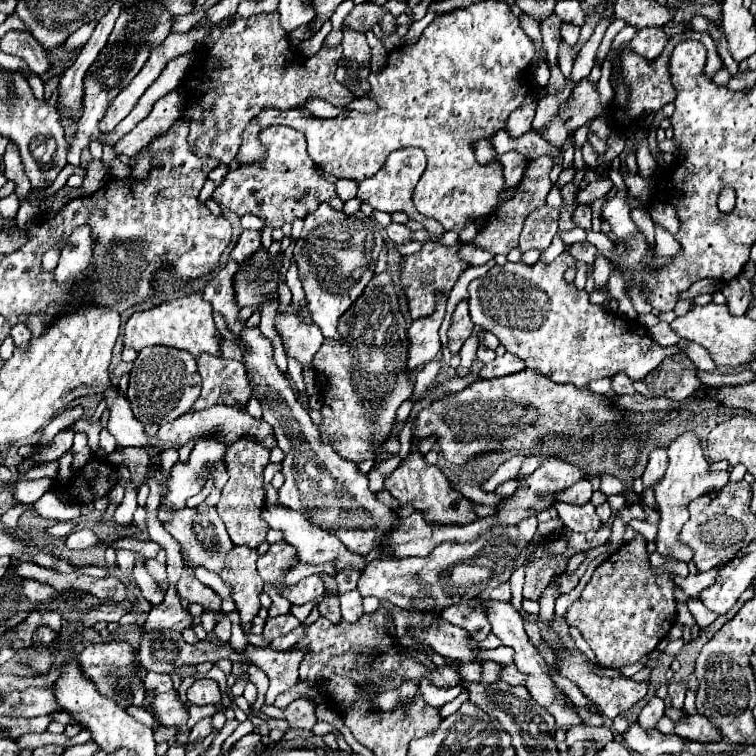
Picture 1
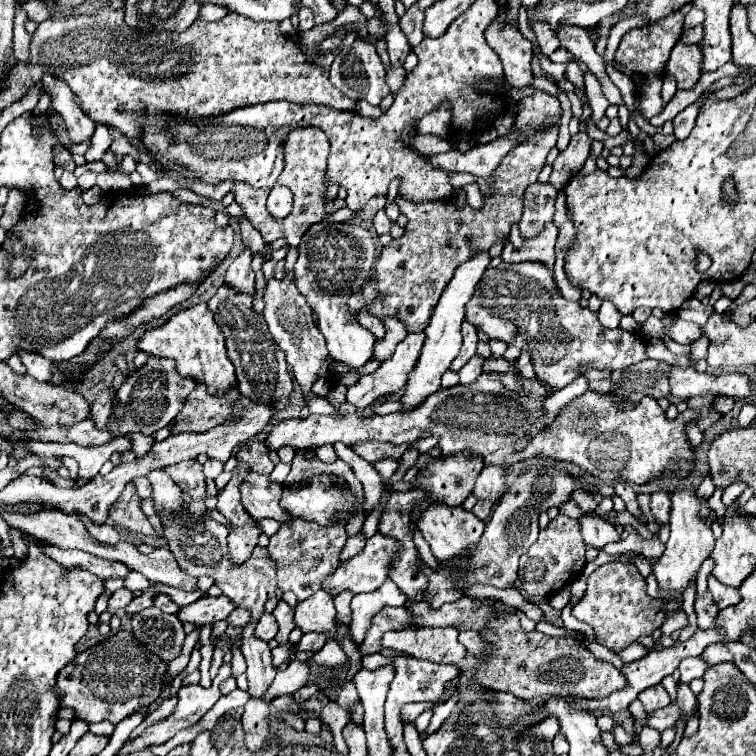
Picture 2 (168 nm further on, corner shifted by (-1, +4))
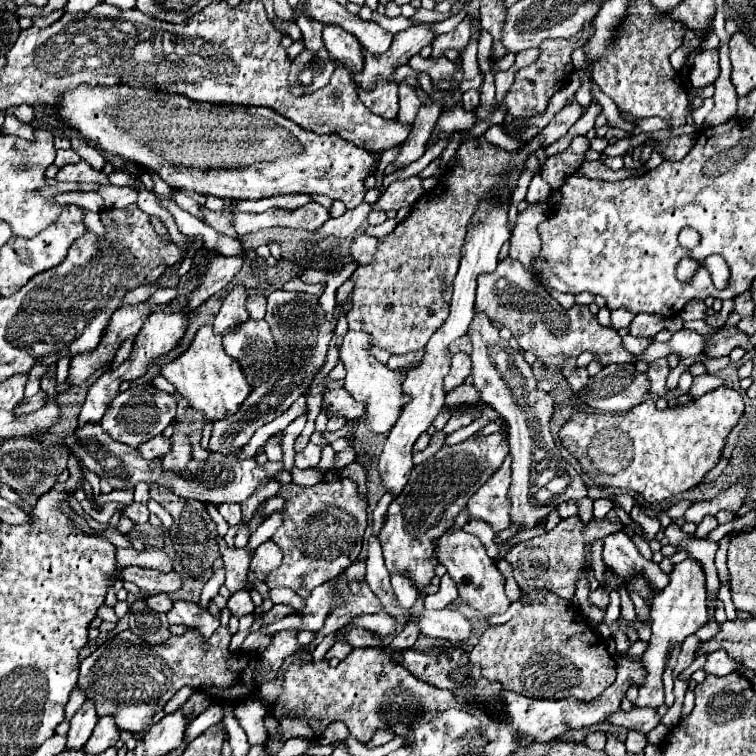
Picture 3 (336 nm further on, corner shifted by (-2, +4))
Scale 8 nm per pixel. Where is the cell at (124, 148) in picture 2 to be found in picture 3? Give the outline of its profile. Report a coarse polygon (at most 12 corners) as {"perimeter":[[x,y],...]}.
{"perimeter":[[148,171],[156,196],[173,199],[173,188],[157,174]]}

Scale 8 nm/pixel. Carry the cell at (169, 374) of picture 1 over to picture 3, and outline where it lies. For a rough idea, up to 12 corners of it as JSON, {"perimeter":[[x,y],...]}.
{"perimeter":[[133,382],[101,420],[115,440],[159,436],[175,420],[175,396]]}

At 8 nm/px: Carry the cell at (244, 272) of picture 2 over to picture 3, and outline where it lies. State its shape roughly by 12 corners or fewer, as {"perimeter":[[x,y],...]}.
{"perimeter":[[233,288],[213,320],[215,334],[247,322],[247,290]]}

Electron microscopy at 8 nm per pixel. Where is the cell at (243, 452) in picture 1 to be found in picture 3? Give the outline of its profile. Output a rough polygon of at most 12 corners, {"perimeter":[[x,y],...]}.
{"perimeter":[[221,548],[231,594],[247,588],[251,554],[245,548]]}

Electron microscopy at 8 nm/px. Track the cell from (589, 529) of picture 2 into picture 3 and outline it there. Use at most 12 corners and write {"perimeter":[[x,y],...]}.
{"perimeter":[[623,530],[605,538],[603,562],[619,576],[647,576],[655,592],[669,574],[645,560]]}

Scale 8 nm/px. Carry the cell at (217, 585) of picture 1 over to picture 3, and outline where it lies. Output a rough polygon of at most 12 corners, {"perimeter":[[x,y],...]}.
{"perimeter":[[139,502],[129,504],[121,514],[137,526],[149,520],[149,510]]}

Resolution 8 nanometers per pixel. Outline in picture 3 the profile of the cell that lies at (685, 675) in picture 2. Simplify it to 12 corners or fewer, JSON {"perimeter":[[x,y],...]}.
{"perimeter":[[723,650],[711,652],[705,672],[725,676],[741,664]]}

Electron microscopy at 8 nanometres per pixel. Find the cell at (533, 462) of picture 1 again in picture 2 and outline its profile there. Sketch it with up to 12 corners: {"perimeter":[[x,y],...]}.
{"perimeter":[[478,500],[472,512],[488,520],[494,502]]}

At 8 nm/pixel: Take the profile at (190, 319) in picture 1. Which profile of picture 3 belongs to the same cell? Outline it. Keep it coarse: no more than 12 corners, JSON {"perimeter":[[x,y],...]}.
{"perimeter":[[203,326],[161,374],[207,422],[253,392],[221,336]]}

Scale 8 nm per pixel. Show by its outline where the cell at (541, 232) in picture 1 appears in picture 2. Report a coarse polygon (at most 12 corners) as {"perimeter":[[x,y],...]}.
{"perimeter":[[552,184],[526,188],[522,236],[534,238],[554,220],[558,190]]}

